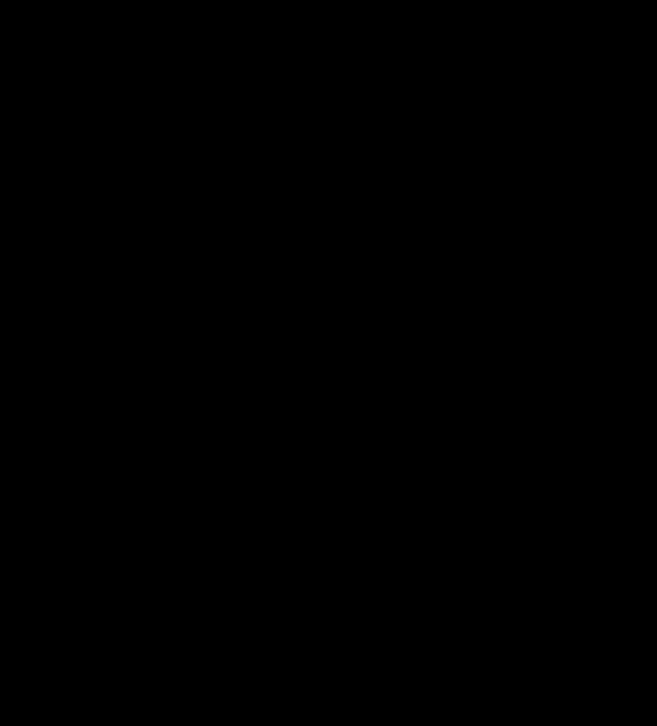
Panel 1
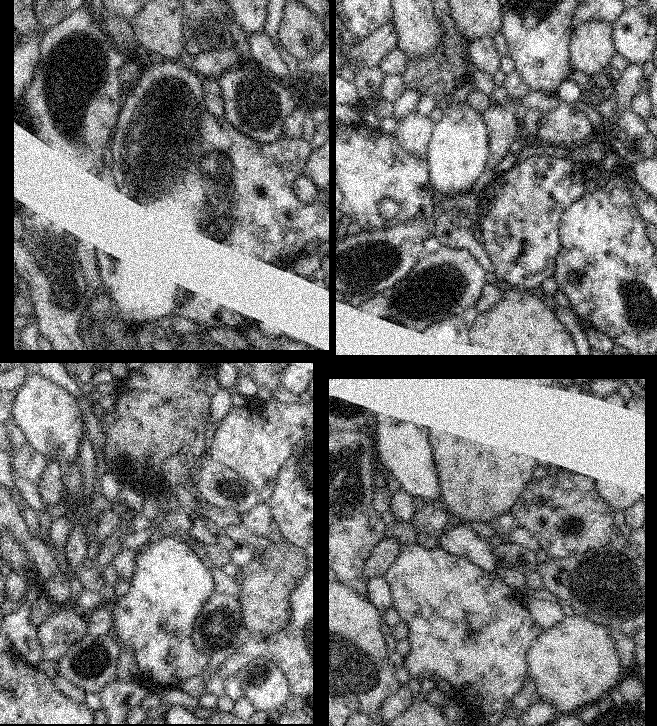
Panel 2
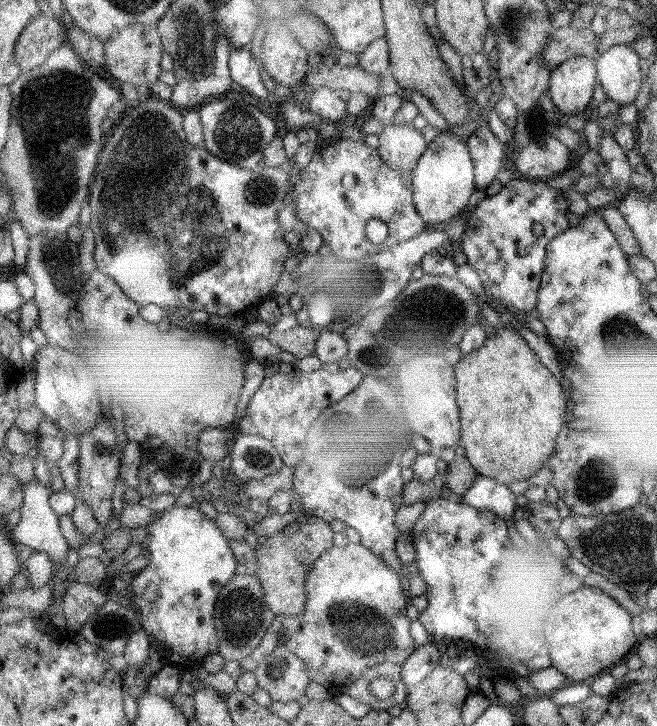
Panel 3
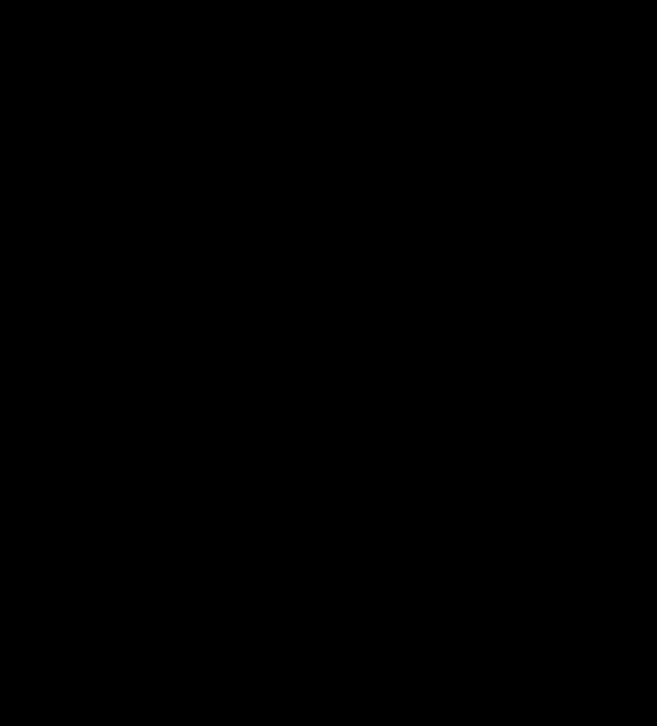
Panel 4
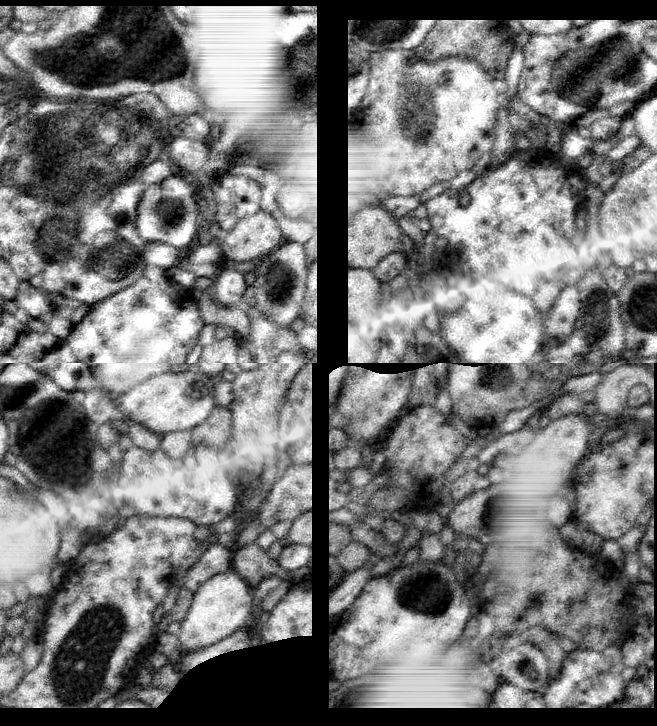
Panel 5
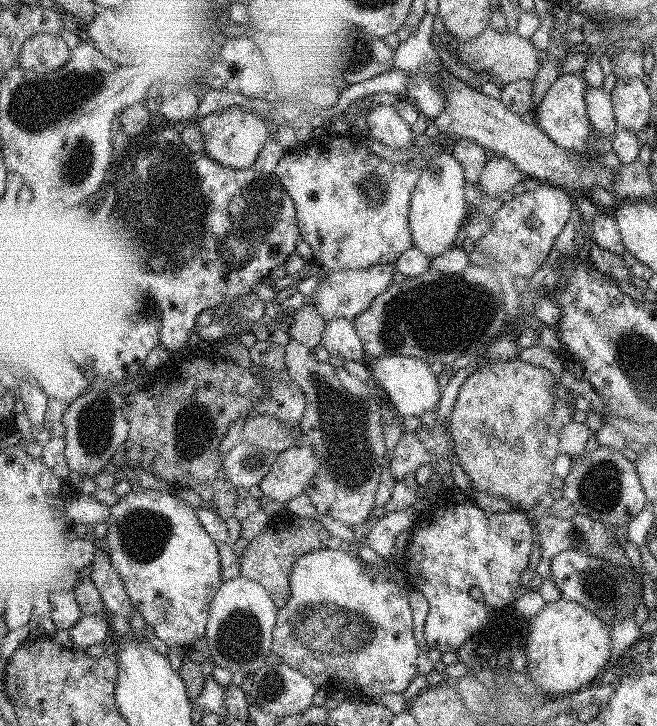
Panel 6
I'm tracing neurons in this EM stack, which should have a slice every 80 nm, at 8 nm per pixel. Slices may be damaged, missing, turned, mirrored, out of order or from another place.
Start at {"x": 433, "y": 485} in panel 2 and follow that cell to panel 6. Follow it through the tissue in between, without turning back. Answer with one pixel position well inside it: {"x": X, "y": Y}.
{"x": 413, "y": 388}

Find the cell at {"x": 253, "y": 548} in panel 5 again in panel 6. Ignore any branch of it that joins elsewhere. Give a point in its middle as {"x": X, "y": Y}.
{"x": 633, "y": 181}

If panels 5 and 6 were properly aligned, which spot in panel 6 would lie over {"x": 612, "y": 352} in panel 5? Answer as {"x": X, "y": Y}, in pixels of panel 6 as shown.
{"x": 626, "y": 537}

